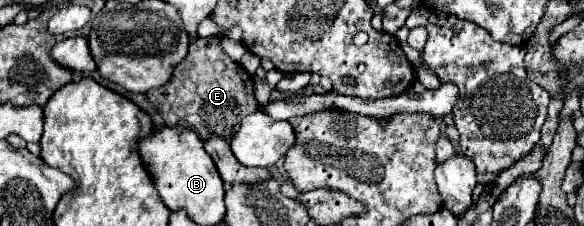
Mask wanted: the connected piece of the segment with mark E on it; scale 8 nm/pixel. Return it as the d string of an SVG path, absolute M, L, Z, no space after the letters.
M219 37L193 39L187 57L175 67L171 81L155 91L149 91L147 97L159 109L163 119L175 119L175 125L183 125L183 129L189 131L193 129L201 137L205 151L213 157L225 185L261 183L273 179L269 169L243 167L231 153L235 129L241 119L257 111L259 105L255 101L255 81L239 63L227 59L219 47Z

